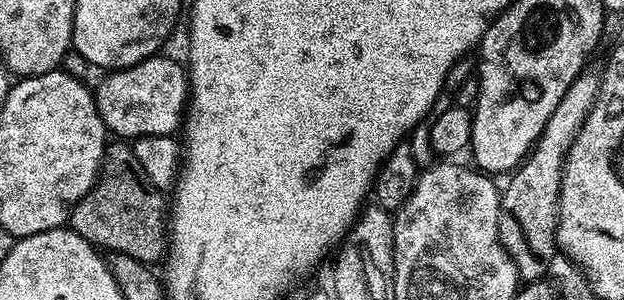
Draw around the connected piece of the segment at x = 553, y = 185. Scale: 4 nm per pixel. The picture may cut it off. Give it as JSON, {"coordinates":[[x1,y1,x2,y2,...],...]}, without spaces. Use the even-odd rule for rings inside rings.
{"coordinates":[[586,68,576,77,574,84,566,88,566,96,558,100,558,108,554,108,550,120,546,120,546,128,540,133,531,154,507,179,508,187,503,187,500,195,500,239,506,252,514,260,517,275,525,283,541,281,548,273,550,260,554,260,558,253,556,215,560,208,564,157,568,155,576,133,582,128,596,97,600,95,601,81,601,75,597,71,595,74,592,68]]}

